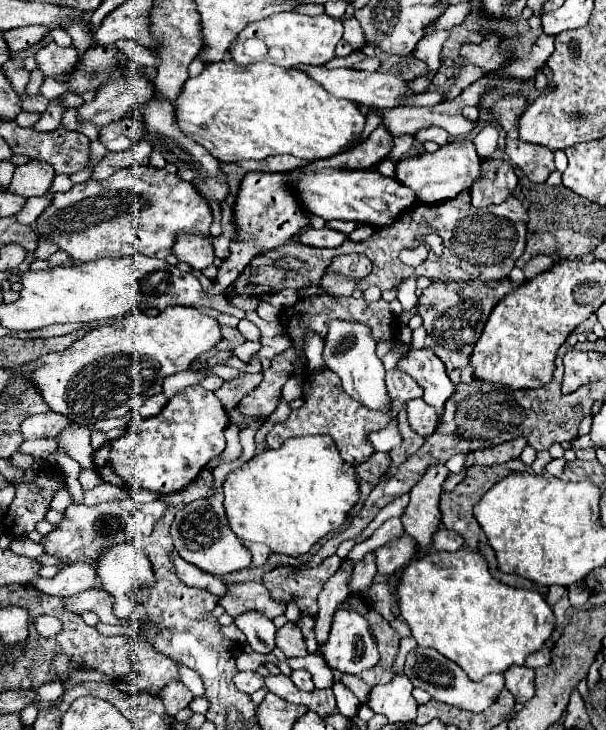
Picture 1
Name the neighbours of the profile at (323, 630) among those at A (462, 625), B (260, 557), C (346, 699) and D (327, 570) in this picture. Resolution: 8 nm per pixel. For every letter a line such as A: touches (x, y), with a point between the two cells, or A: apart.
A: apart
B: apart
C: apart
D: touches (323, 588)

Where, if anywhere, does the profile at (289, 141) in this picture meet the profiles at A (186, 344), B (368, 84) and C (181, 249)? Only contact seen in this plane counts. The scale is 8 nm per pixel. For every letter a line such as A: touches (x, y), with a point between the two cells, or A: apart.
A: apart
B: touches (326, 89)
C: apart

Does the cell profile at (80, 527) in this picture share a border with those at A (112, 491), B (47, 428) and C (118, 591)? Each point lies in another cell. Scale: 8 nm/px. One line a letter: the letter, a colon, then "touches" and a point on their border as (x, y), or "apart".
A: touches (101, 502)
B: apart
C: touches (104, 550)

